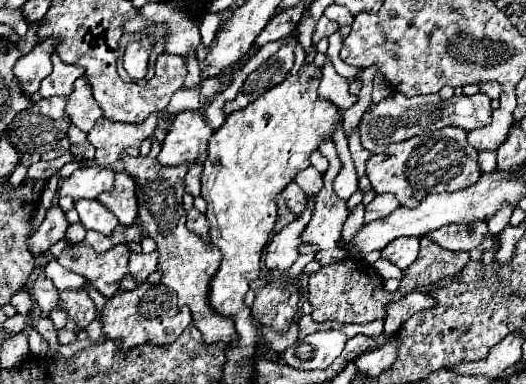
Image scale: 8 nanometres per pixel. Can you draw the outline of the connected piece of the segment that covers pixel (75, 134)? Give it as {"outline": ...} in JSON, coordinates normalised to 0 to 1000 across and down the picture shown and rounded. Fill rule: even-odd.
{"outline":[[[141,323],[129,333],[129,359],[137,370],[137,396],[148,406],[148,411],[160,411],[160,417],[175,417],[179,411],[179,396],[183,385],[175,385],[175,375],[167,375],[163,365],[163,349],[144,333]]]}

